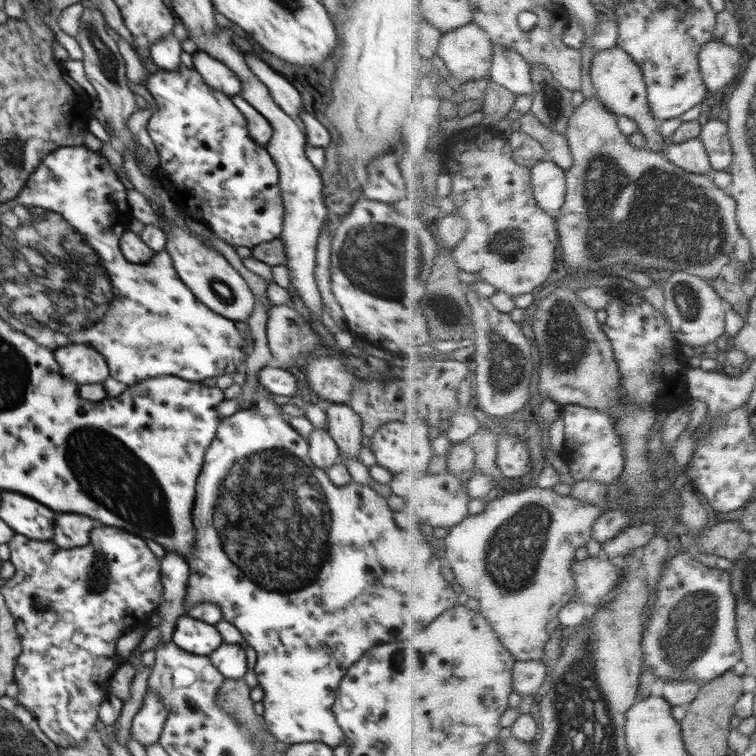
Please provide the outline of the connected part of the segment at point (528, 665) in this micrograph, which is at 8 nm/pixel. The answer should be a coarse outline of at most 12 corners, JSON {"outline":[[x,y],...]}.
{"outline":[[545,660],[516,662],[514,686],[520,695],[538,694],[546,684]]}

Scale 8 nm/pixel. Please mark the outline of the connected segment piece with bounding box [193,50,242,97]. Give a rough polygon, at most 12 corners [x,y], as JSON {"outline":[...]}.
{"outline":[[206,52],[193,53],[193,68],[214,90],[229,97],[242,80]]}

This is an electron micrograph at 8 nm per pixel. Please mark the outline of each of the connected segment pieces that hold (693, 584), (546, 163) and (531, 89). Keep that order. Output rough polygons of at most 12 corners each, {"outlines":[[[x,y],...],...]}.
{"outlines":[[[683,547],[645,630],[662,680],[712,682],[745,658],[732,570]],[[547,158],[533,168],[540,206],[559,214],[569,194],[567,170]],[[497,43],[492,76],[516,93],[535,94],[533,64]]]}

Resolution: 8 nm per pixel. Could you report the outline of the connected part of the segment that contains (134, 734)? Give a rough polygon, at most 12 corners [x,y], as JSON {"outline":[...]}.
{"outline":[[154,690],[144,694],[131,738],[142,746],[159,743],[168,708]]}

